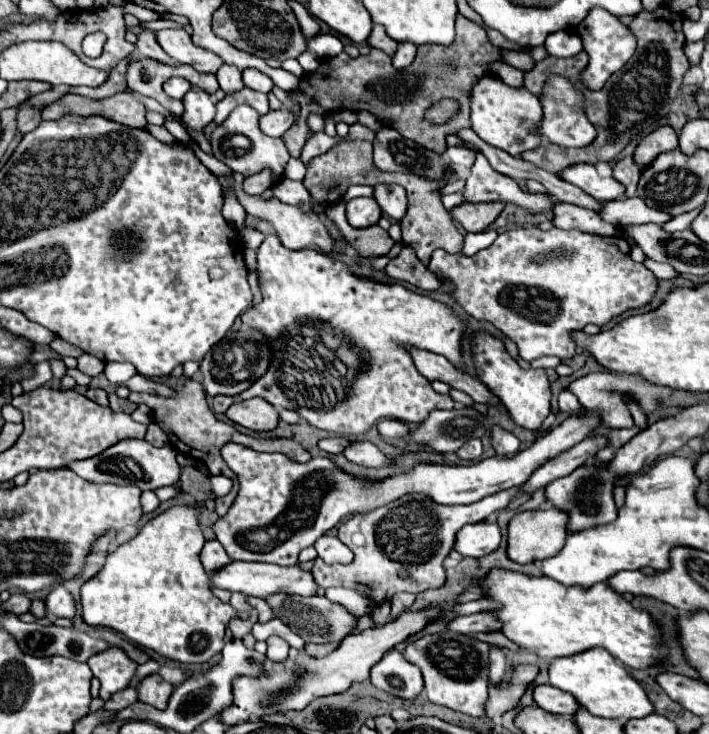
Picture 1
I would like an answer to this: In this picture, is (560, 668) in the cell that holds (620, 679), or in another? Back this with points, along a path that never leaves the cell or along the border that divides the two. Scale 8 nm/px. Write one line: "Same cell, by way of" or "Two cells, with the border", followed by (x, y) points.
Same cell, by way of (597, 676)

